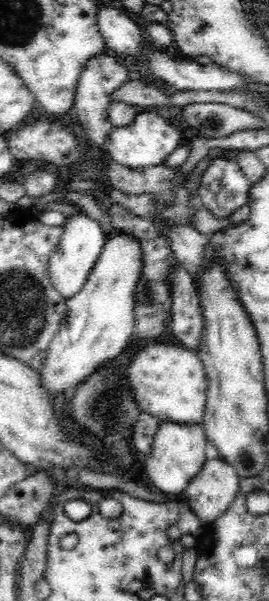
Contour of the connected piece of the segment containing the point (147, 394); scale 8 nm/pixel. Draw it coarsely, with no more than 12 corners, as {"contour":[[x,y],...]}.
{"contour":[[178,342],[132,355],[142,411],[199,423],[206,376]]}

